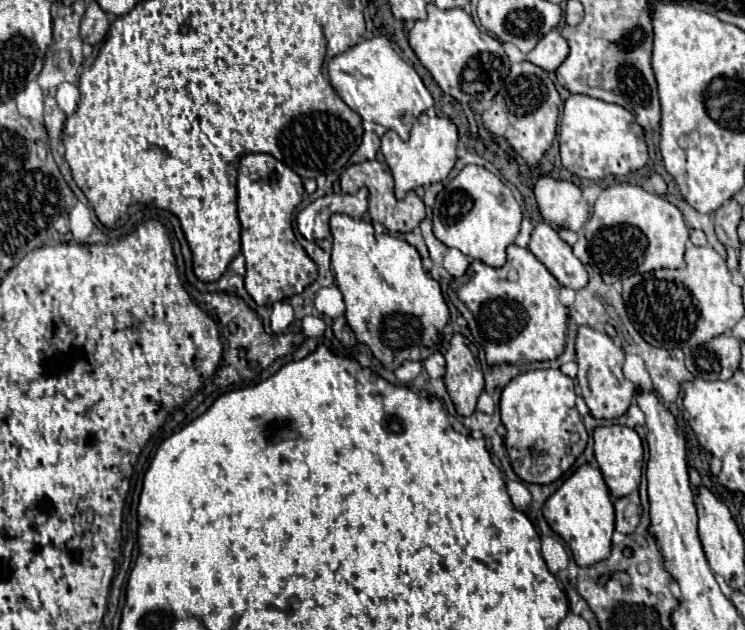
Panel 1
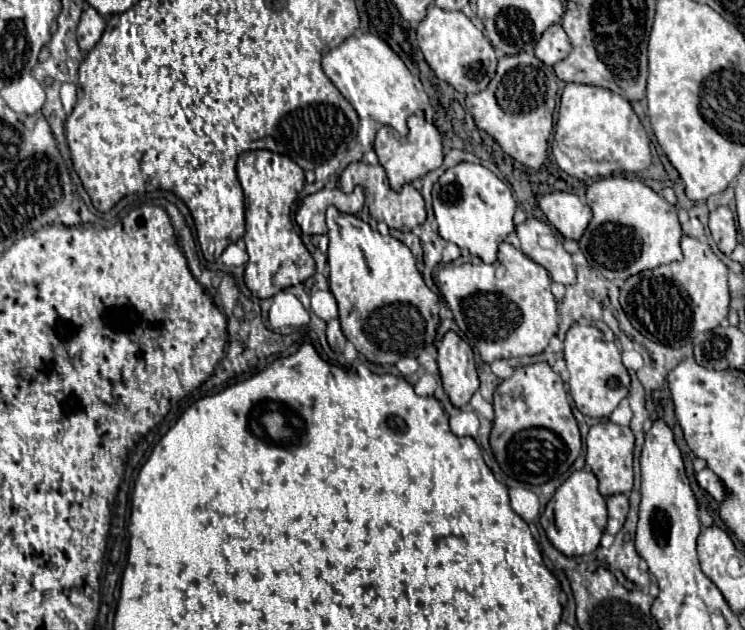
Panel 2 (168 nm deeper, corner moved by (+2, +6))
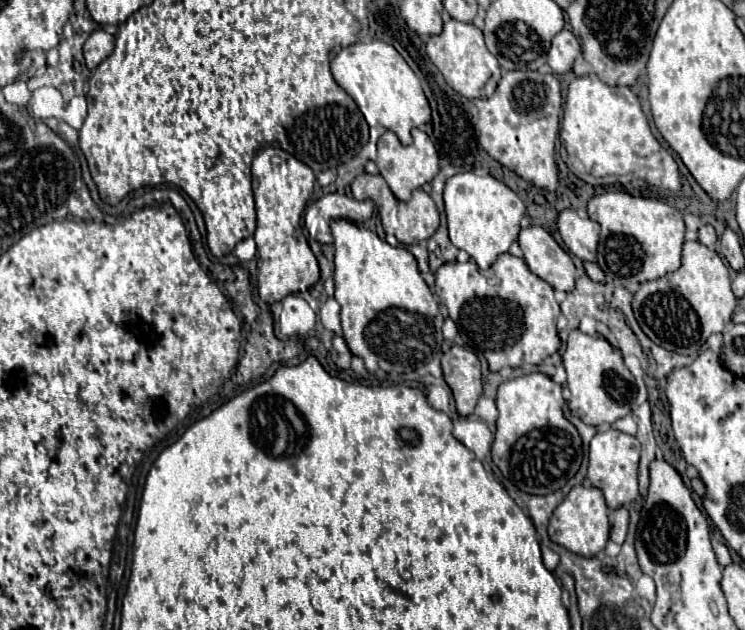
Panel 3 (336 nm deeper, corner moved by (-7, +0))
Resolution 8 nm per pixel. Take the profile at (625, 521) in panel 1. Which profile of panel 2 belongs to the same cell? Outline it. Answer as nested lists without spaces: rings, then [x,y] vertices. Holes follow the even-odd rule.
[[[614,494],[614,496],[606,498],[606,504],[608,504],[608,526],[606,526],[606,530],[610,534],[616,534],[622,528],[622,524],[626,522],[626,516],[630,510],[630,500],[626,494]]]

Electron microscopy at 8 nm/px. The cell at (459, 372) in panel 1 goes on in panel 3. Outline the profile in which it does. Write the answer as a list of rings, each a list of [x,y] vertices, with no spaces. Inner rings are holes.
[[[451,346],[441,358],[443,378],[449,384],[457,412],[461,416],[471,416],[479,396],[483,394],[481,386],[481,364],[477,356],[461,346]]]

